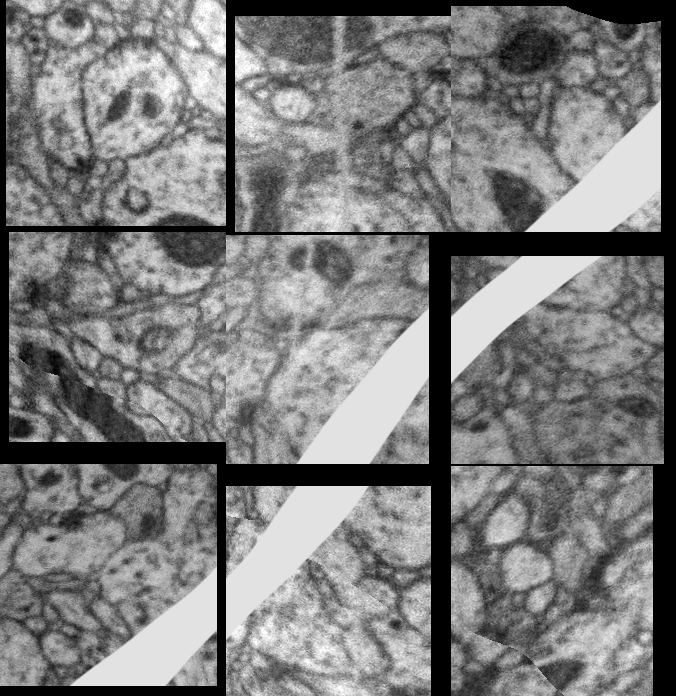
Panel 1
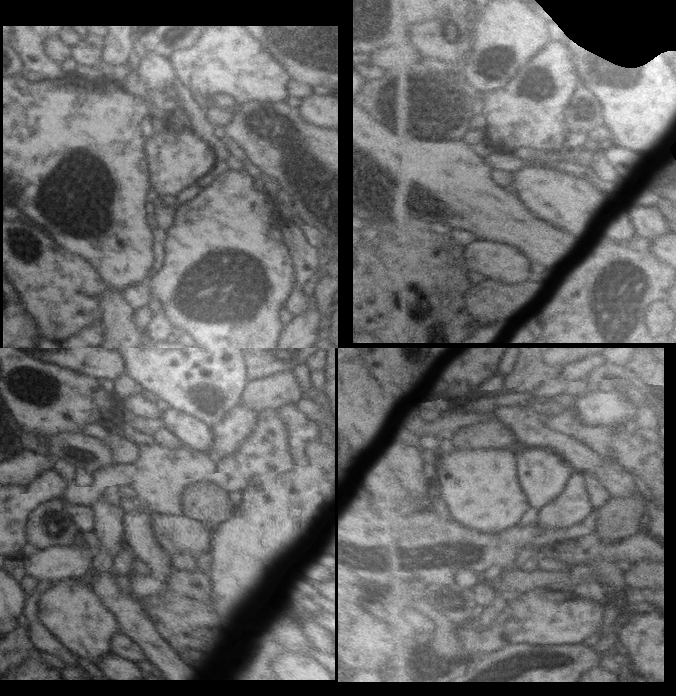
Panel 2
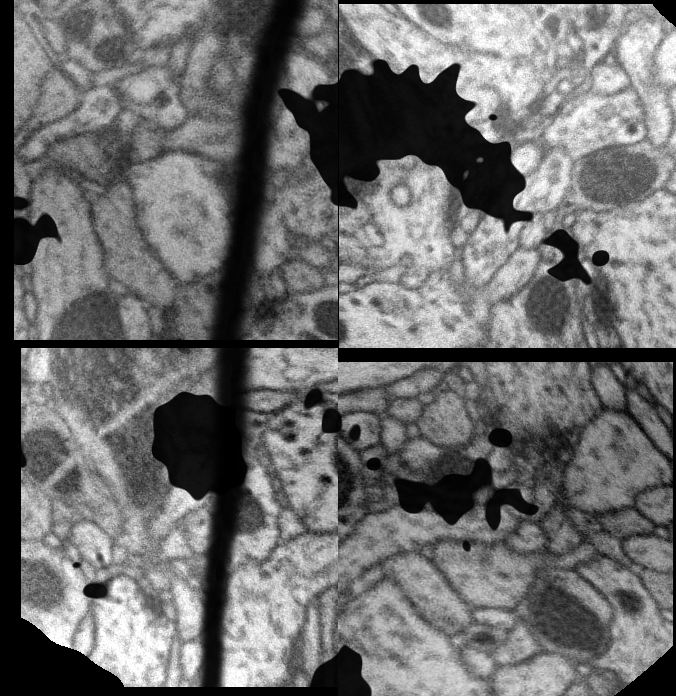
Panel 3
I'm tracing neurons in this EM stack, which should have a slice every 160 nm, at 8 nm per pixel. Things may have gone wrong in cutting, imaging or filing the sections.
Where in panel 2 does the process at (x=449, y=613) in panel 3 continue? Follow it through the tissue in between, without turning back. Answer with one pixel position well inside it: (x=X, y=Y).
(x=79, y=349)

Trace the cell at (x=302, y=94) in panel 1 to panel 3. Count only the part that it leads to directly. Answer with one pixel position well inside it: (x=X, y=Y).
(x=94, y=543)

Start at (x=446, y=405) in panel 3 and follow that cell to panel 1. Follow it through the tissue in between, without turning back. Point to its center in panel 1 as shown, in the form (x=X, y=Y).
(x=142, y=508)

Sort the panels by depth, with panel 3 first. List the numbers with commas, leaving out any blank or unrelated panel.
3, 2, 1

